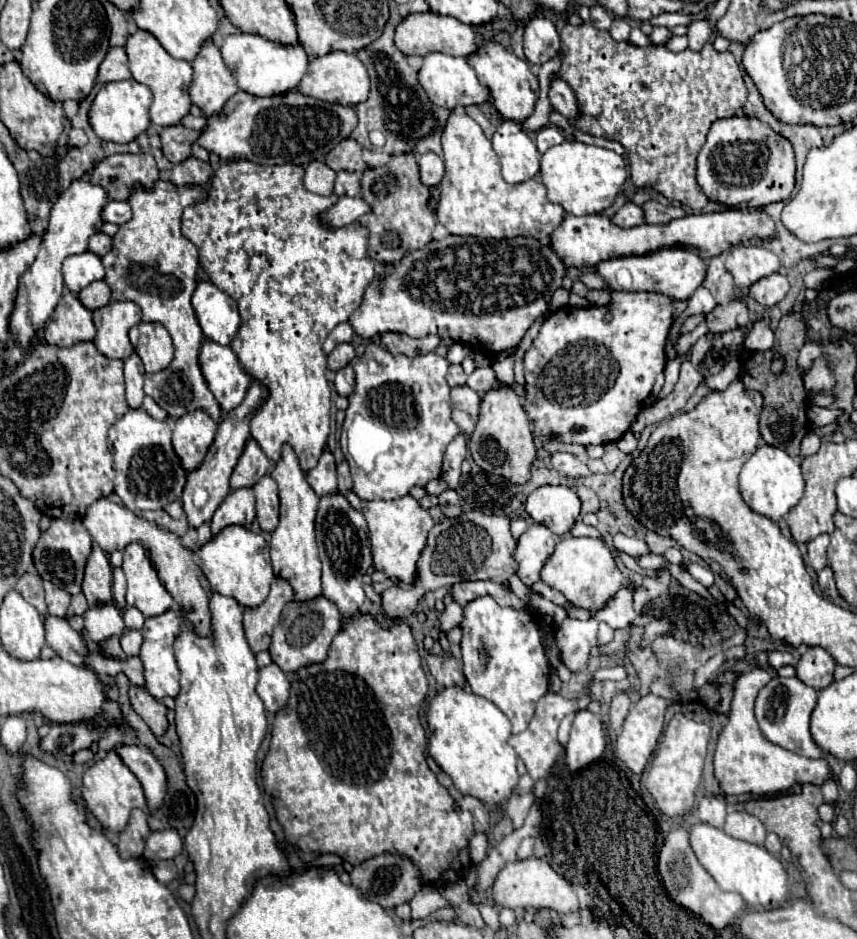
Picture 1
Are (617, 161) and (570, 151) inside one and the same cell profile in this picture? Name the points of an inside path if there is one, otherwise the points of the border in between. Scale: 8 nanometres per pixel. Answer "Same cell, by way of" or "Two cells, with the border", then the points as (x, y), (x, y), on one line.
Same cell, by way of (596, 155), (583, 161)

